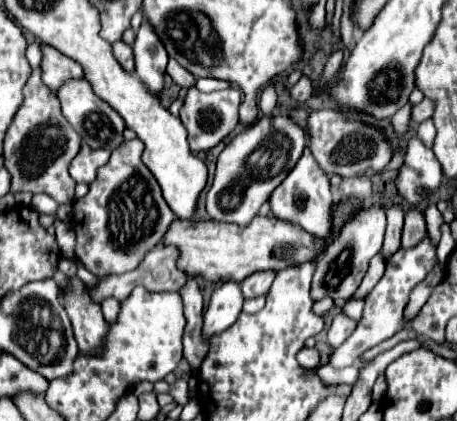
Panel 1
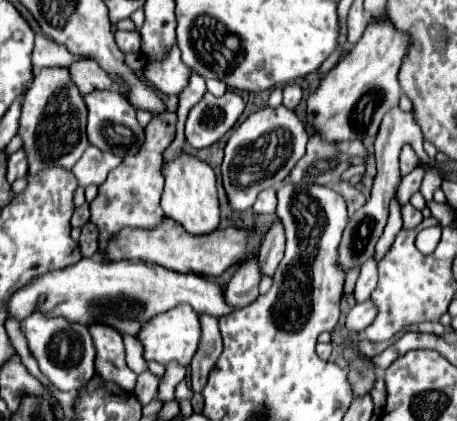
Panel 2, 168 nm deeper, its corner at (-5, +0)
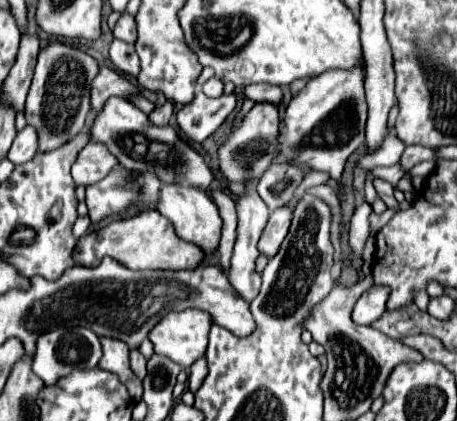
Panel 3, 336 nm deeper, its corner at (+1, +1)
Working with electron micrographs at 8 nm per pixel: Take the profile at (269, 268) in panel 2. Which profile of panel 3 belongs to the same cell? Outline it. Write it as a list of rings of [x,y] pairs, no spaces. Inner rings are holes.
[[[278,207],[270,219],[268,225],[262,231],[262,237],[258,241],[258,249],[260,253],[264,253],[266,257],[274,257],[274,253],[278,253],[288,227],[290,227],[290,217],[292,217],[292,207]]]

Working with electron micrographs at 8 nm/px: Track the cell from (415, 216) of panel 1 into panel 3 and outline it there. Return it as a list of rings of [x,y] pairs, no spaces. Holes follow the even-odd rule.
[[[374,179],[374,187],[376,187],[376,193],[380,195],[380,199],[382,199],[390,209],[396,209],[396,207],[398,207],[398,203],[396,203],[396,199],[394,199],[394,187],[392,187],[388,181],[384,181],[384,179]]]

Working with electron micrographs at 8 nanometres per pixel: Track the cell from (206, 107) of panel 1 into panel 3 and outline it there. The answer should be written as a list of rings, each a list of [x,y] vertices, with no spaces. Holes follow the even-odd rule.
[[[200,91],[196,93],[190,105],[184,105],[178,111],[178,125],[188,139],[202,143],[222,125],[222,121],[228,117],[230,111],[234,111],[234,107],[236,107],[234,95],[222,95],[218,99],[210,99]]]

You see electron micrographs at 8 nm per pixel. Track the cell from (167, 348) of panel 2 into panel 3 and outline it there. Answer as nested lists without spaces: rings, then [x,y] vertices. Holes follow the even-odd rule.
[[[184,309],[184,311],[174,311],[168,313],[152,331],[150,331],[150,341],[154,343],[154,351],[160,355],[170,357],[184,369],[188,369],[194,361],[204,357],[206,345],[208,345],[208,331],[212,327],[212,317],[206,311],[198,309]]]

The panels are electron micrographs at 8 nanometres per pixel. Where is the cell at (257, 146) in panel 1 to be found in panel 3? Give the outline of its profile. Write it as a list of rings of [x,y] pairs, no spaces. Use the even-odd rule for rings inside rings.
[[[256,103],[248,115],[244,117],[242,125],[234,129],[226,143],[218,151],[220,159],[220,171],[226,179],[246,183],[246,181],[258,181],[262,173],[270,167],[272,157],[276,153],[276,137],[278,137],[278,125],[280,125],[280,115],[278,107],[270,103]]]

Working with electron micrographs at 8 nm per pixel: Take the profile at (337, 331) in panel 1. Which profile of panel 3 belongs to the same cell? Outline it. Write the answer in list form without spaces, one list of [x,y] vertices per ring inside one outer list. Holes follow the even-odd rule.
[[[372,285],[356,301],[354,311],[352,311],[352,321],[360,325],[370,325],[378,317],[382,317],[382,313],[386,311],[388,295],[390,295],[390,289],[386,289],[386,285]]]

